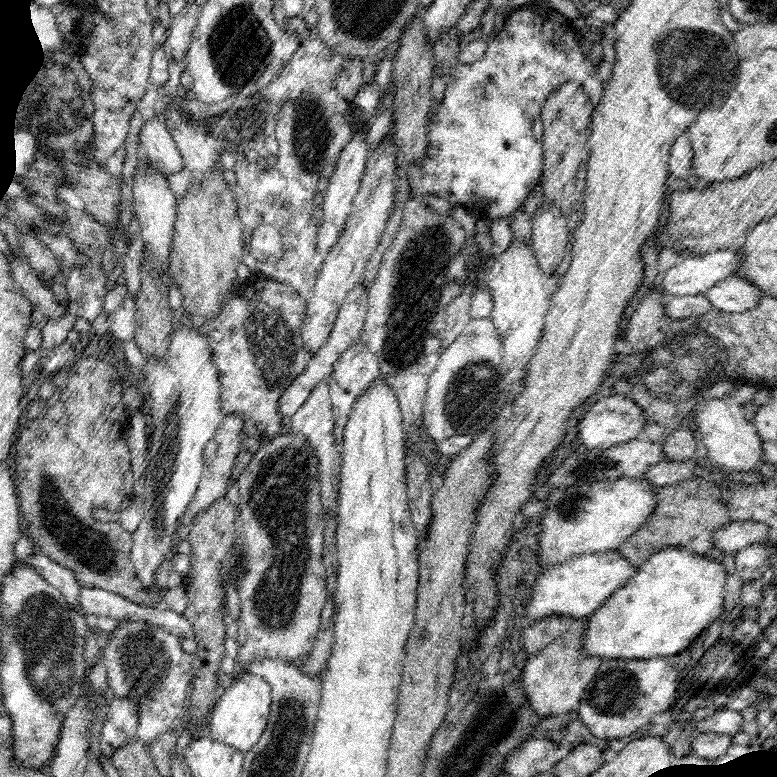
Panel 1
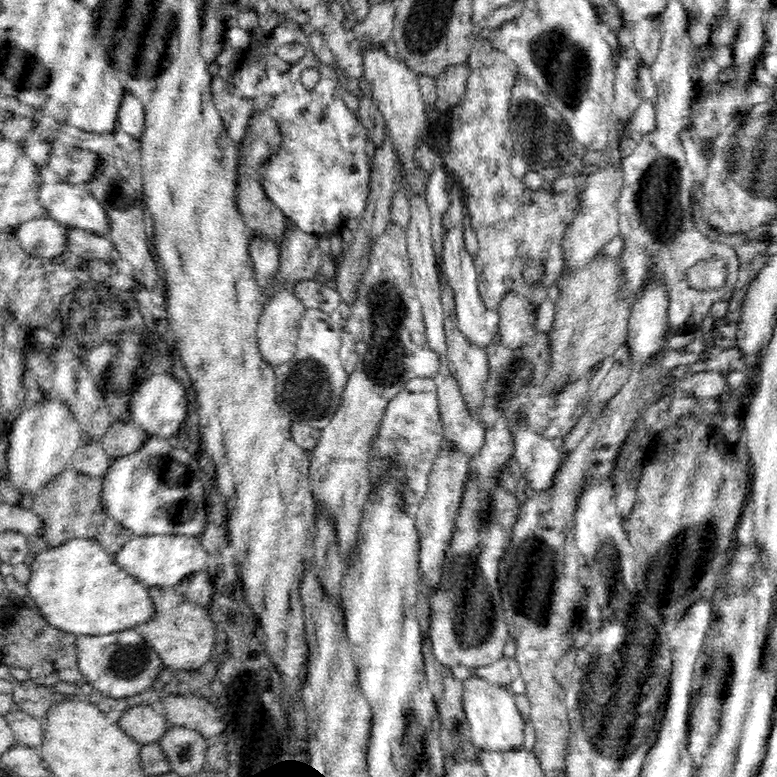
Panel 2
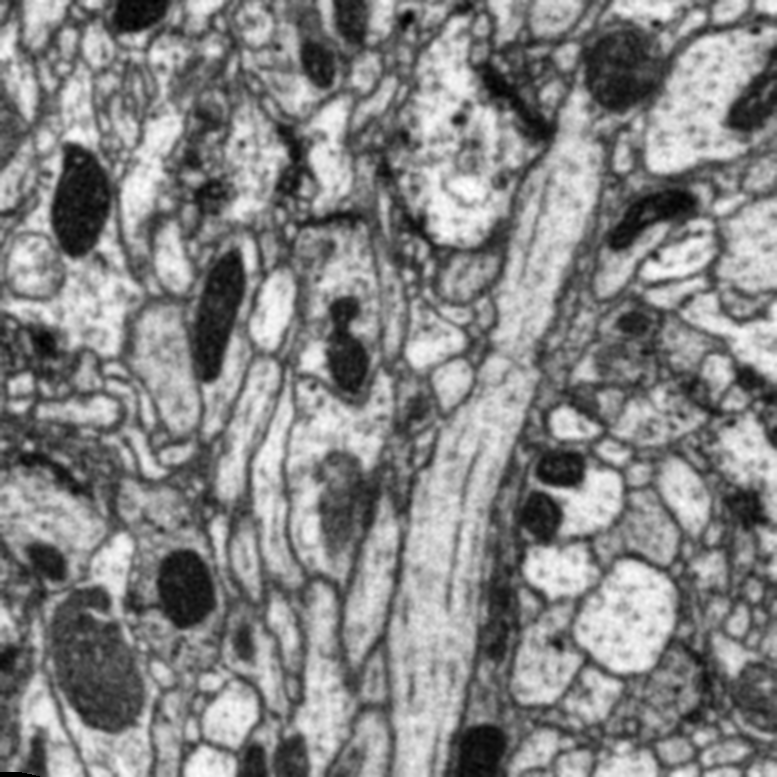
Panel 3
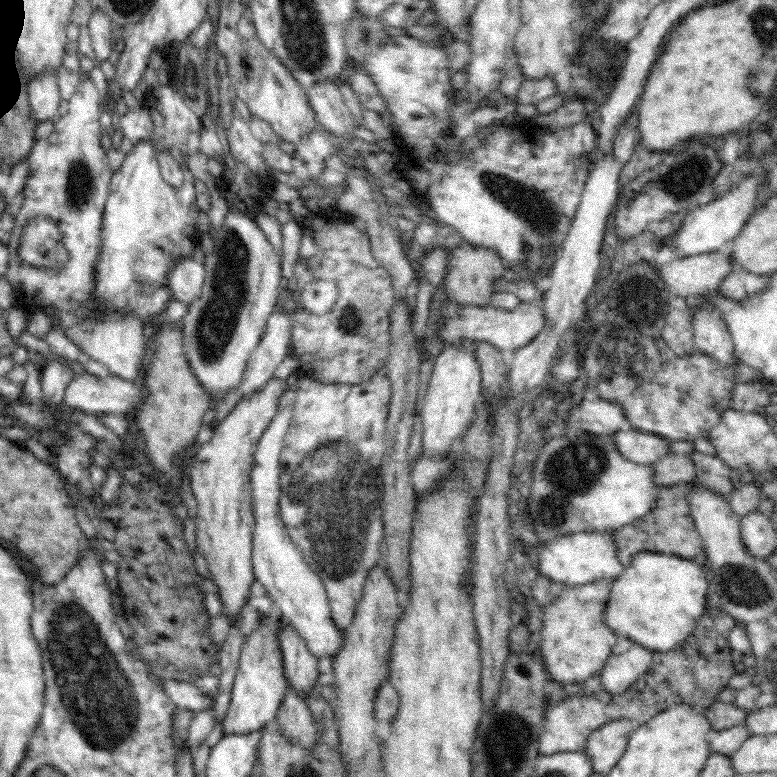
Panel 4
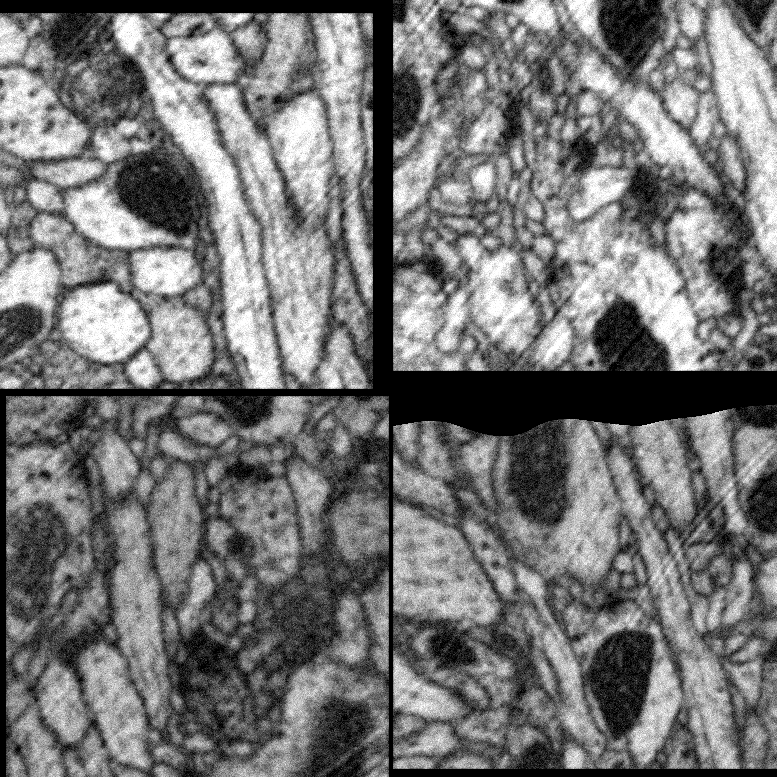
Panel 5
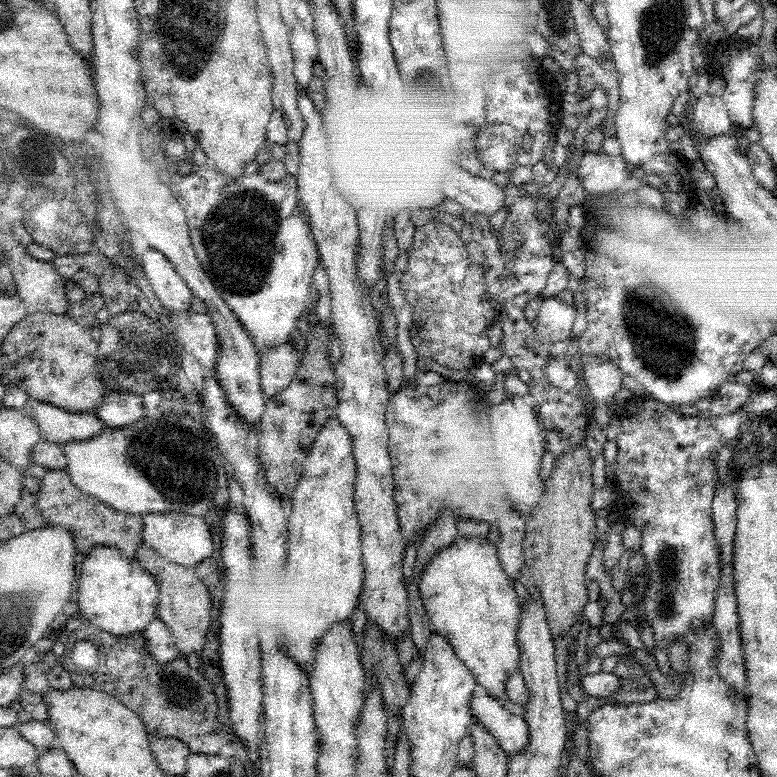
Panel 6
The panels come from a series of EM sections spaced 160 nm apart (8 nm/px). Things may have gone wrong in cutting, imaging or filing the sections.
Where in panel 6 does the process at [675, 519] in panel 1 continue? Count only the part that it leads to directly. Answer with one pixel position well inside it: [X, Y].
[94, 523]

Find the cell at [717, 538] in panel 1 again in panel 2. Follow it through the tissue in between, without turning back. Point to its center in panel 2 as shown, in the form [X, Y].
[5, 517]

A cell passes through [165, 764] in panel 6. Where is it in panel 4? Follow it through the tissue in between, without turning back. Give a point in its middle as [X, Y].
[605, 746]

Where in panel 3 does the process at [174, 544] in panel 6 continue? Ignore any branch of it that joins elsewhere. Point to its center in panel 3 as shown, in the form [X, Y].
[558, 570]

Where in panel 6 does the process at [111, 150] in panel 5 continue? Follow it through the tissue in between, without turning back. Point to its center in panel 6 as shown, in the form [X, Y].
[117, 410]

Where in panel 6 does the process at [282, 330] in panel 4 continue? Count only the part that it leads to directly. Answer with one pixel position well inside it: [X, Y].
[519, 446]

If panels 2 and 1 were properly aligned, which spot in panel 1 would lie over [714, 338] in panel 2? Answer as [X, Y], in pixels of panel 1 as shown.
[91, 307]

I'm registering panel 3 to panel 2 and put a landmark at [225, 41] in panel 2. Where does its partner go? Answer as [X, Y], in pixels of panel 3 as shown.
[531, 57]

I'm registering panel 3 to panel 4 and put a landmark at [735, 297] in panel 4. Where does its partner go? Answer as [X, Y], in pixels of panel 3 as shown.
[744, 306]

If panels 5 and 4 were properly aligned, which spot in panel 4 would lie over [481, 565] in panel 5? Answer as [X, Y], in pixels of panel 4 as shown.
[661, 74]

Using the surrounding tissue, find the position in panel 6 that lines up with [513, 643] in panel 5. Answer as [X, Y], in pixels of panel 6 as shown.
[113, 172]

